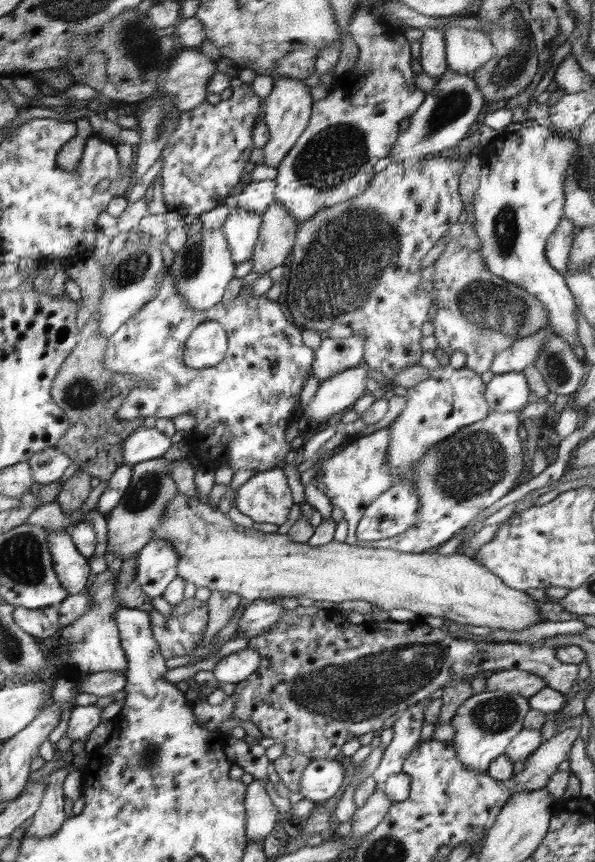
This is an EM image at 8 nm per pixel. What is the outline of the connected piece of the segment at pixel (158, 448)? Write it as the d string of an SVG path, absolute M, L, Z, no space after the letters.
M138 427L123 444L123 464L135 464L163 457L172 440L156 427Z

